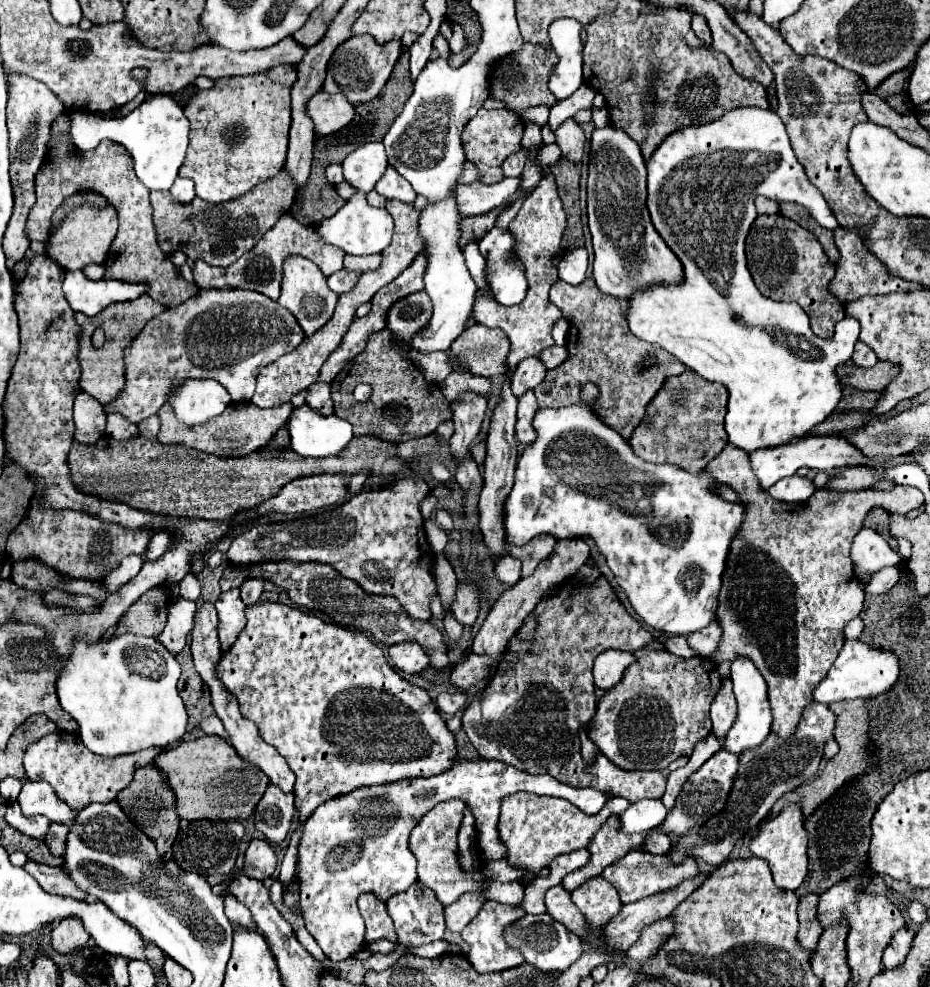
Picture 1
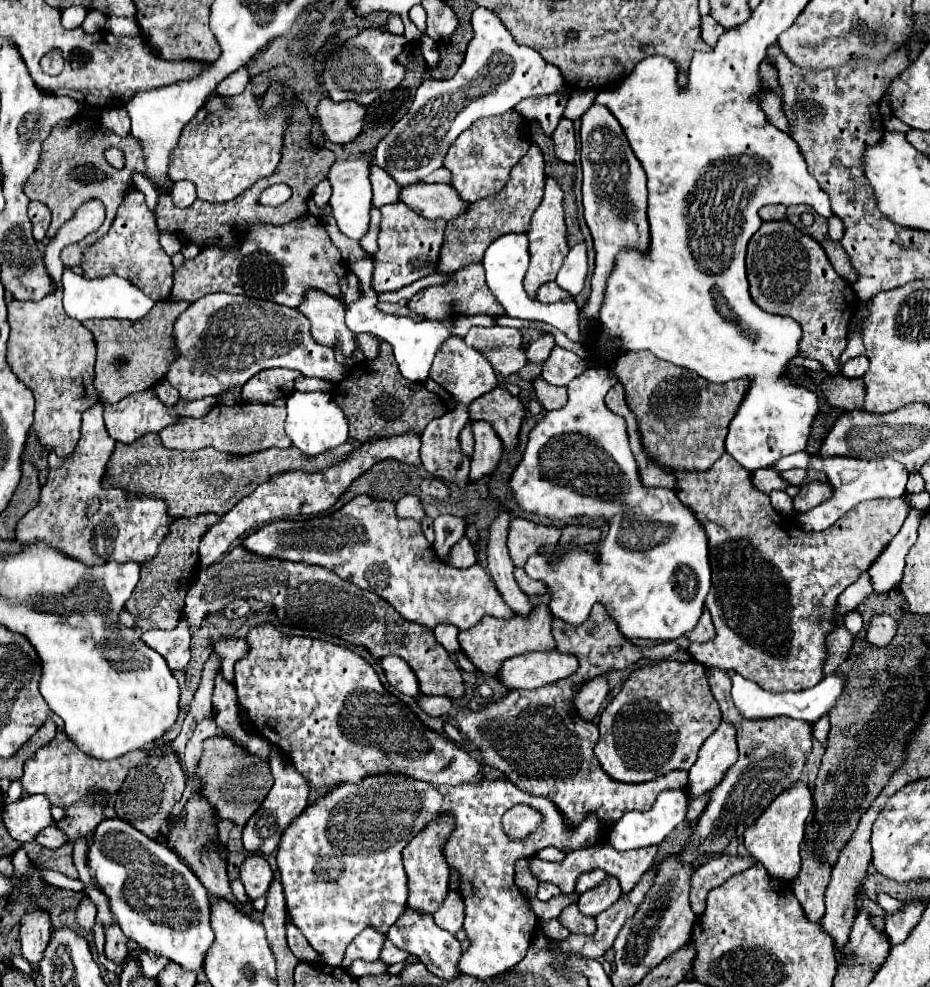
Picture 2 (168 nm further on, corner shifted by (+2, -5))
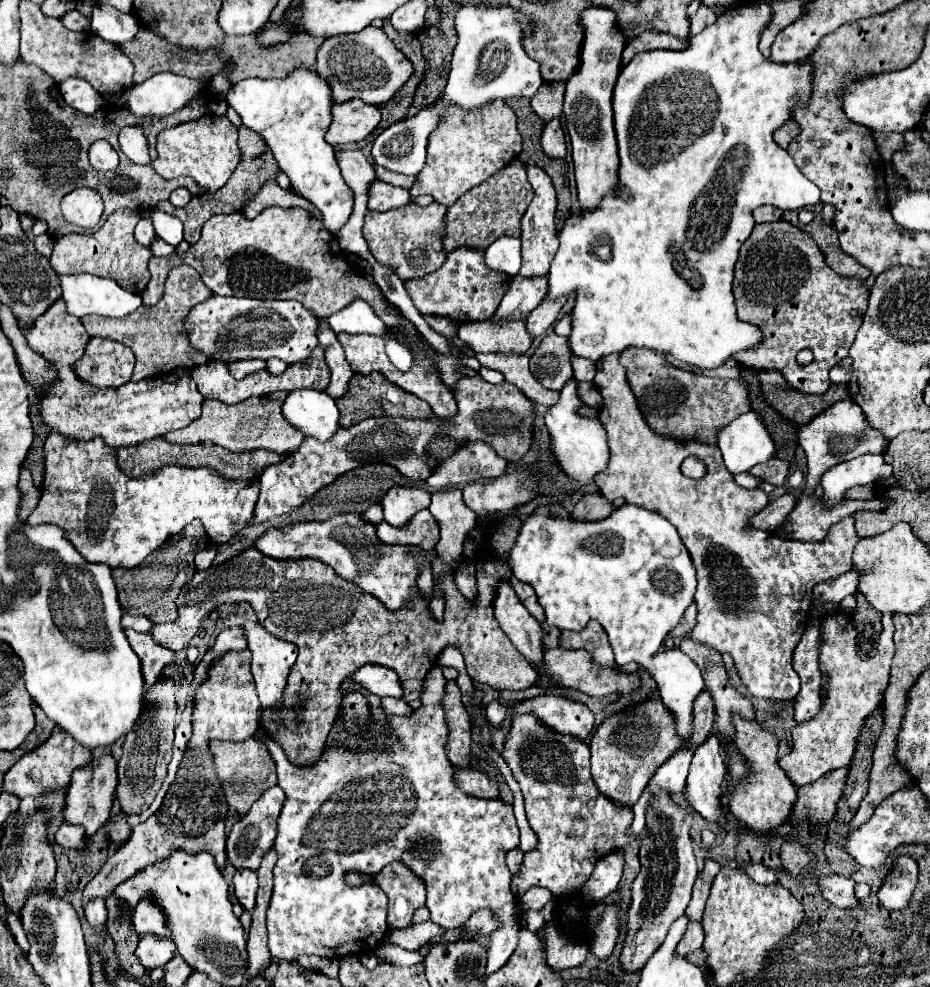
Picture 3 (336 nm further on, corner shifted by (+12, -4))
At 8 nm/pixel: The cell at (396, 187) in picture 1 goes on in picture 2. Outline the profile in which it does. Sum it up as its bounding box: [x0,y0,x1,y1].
[370,166,402,208]

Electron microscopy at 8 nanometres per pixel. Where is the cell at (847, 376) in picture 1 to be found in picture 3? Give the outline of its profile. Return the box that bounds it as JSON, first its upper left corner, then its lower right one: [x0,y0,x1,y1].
[758,371,848,425]

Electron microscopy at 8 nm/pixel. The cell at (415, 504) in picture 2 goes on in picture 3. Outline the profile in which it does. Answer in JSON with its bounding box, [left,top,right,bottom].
[362,503,384,525]

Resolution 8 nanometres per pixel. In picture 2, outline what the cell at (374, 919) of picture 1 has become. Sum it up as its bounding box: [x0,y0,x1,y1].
[342,926,386,966]

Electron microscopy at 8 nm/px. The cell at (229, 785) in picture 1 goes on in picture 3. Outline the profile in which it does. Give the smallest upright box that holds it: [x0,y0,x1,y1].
[212,739,278,815]

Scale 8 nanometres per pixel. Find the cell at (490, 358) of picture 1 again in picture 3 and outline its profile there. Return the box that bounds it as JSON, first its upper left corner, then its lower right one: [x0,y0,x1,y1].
[458,321,532,353]

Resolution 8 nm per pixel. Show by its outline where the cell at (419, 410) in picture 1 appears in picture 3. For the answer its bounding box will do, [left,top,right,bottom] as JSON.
[336,373,434,427]

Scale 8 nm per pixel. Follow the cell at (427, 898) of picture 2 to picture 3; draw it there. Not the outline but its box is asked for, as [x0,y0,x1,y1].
[348,861,426,929]

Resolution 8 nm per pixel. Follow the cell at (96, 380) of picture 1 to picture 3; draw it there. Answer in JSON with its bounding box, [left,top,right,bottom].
[80,265,212,381]

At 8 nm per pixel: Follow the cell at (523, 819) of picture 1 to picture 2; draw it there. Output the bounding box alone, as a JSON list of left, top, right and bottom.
[502,804,544,840]

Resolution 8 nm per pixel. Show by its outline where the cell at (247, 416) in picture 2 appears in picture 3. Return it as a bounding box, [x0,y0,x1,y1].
[164,391,304,455]

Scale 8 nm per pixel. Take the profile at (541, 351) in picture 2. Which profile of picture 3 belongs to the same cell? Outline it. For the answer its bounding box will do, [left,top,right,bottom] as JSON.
[526,295,568,337]

